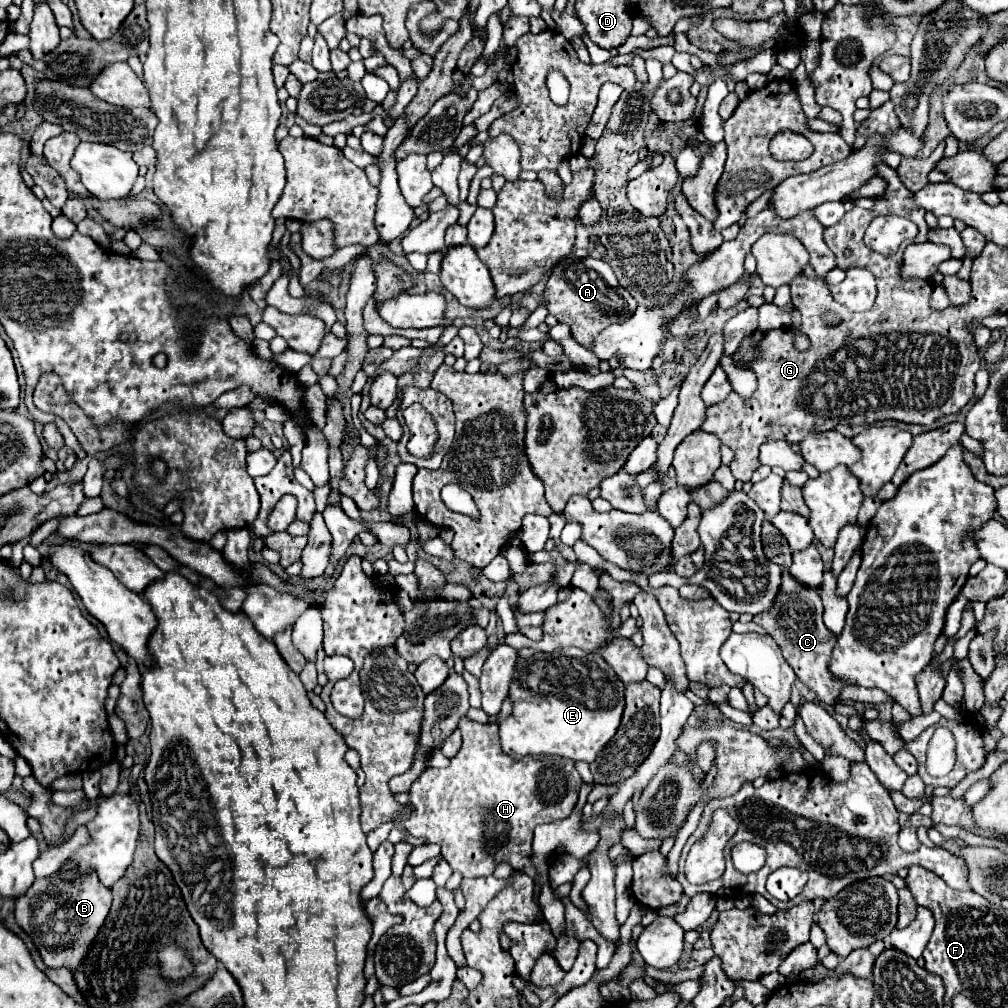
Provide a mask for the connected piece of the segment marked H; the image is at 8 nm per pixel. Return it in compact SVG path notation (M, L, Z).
M468 718L460 720L458 724L460 732L462 732L462 738L464 738L464 744L460 748L460 752L450 760L450 766L448 768L442 768L442 770L426 770L410 788L410 802L408 802L408 808L412 810L410 818L406 820L398 820L400 826L404 826L412 836L426 836L428 842L436 842L442 846L442 856L444 860L452 866L452 870L458 870L464 878L476 878L476 876L490 876L496 868L496 864L500 862L508 862L514 870L520 870L524 874L528 874L532 880L534 880L534 902L538 902L538 896L540 896L540 890L542 890L542 878L538 880L538 872L534 868L534 864L530 862L532 858L532 832L538 824L548 824L548 822L554 822L554 820L562 820L562 818L568 818L578 802L578 790L582 786L582 778L580 774L574 774L574 776L568 776L566 770L564 770L564 760L556 758L556 756L550 756L550 758L544 758L544 762L540 758L530 758L530 760L512 760L510 756L504 756L502 748L500 748L500 738L498 738L498 724L478 724L478 722L472 722Z

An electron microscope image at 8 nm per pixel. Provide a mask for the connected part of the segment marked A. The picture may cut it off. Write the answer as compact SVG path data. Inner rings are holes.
M572 258L572 260L564 260L560 262L548 282L546 282L546 290L544 290L544 300L548 310L564 324L570 326L572 336L584 346L588 348L588 344L592 342L594 336L598 336L606 326L614 324L614 322L624 322L632 316L632 312L636 310L636 300L630 296L630 292L626 292L608 262L604 260L596 260L596 258Z

